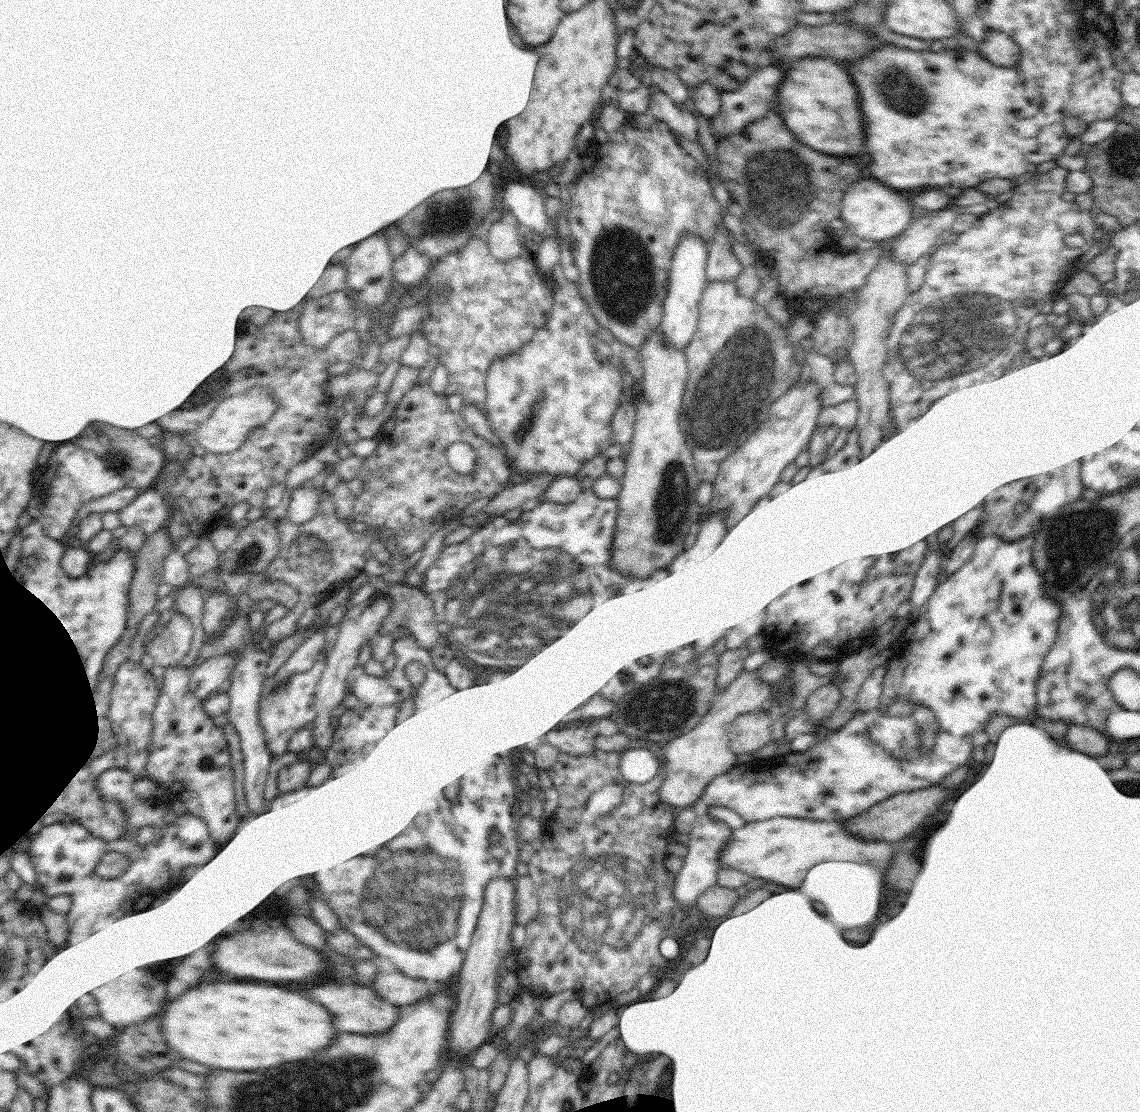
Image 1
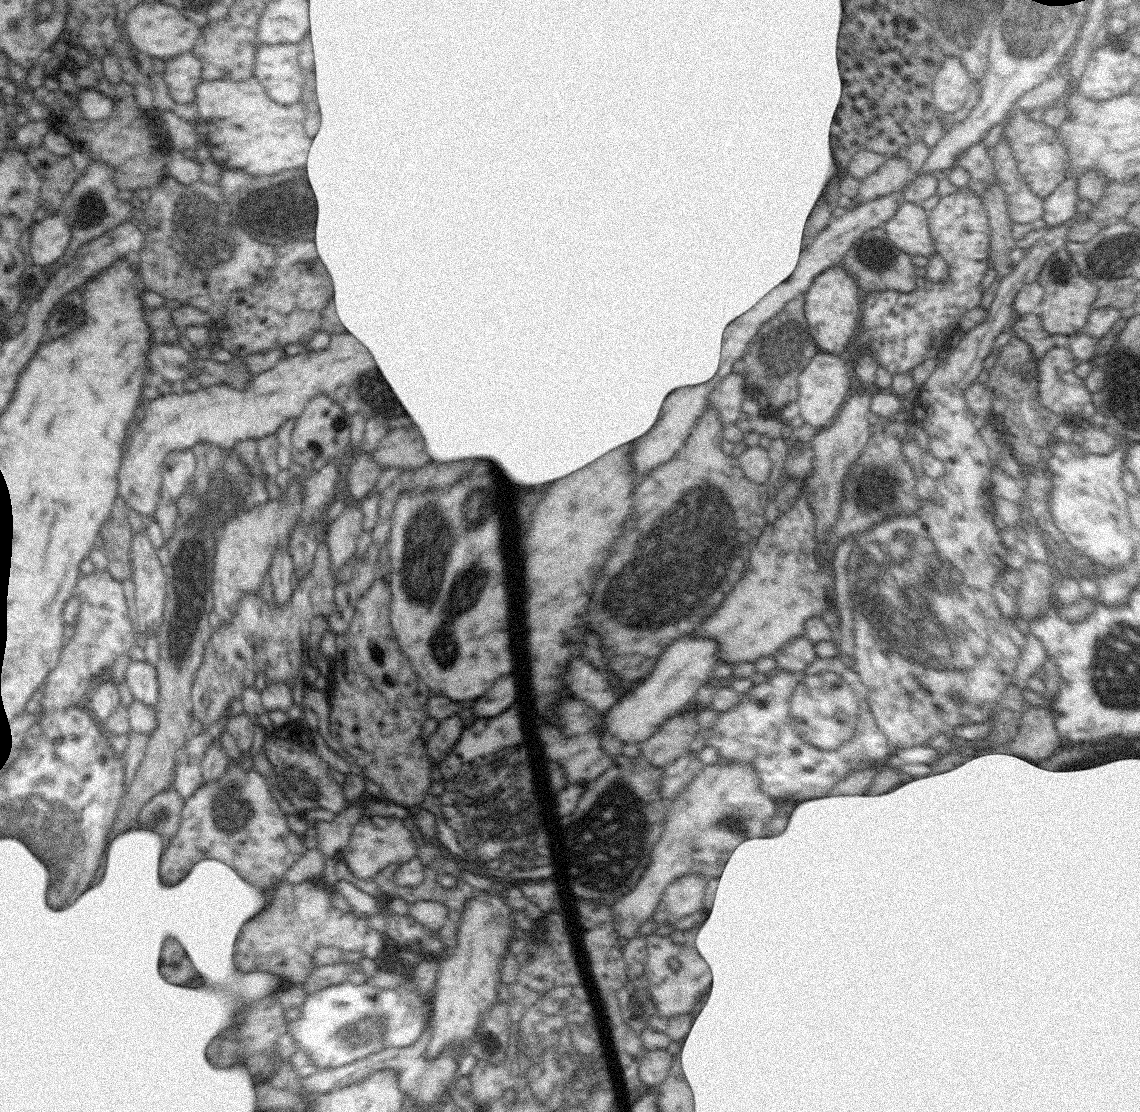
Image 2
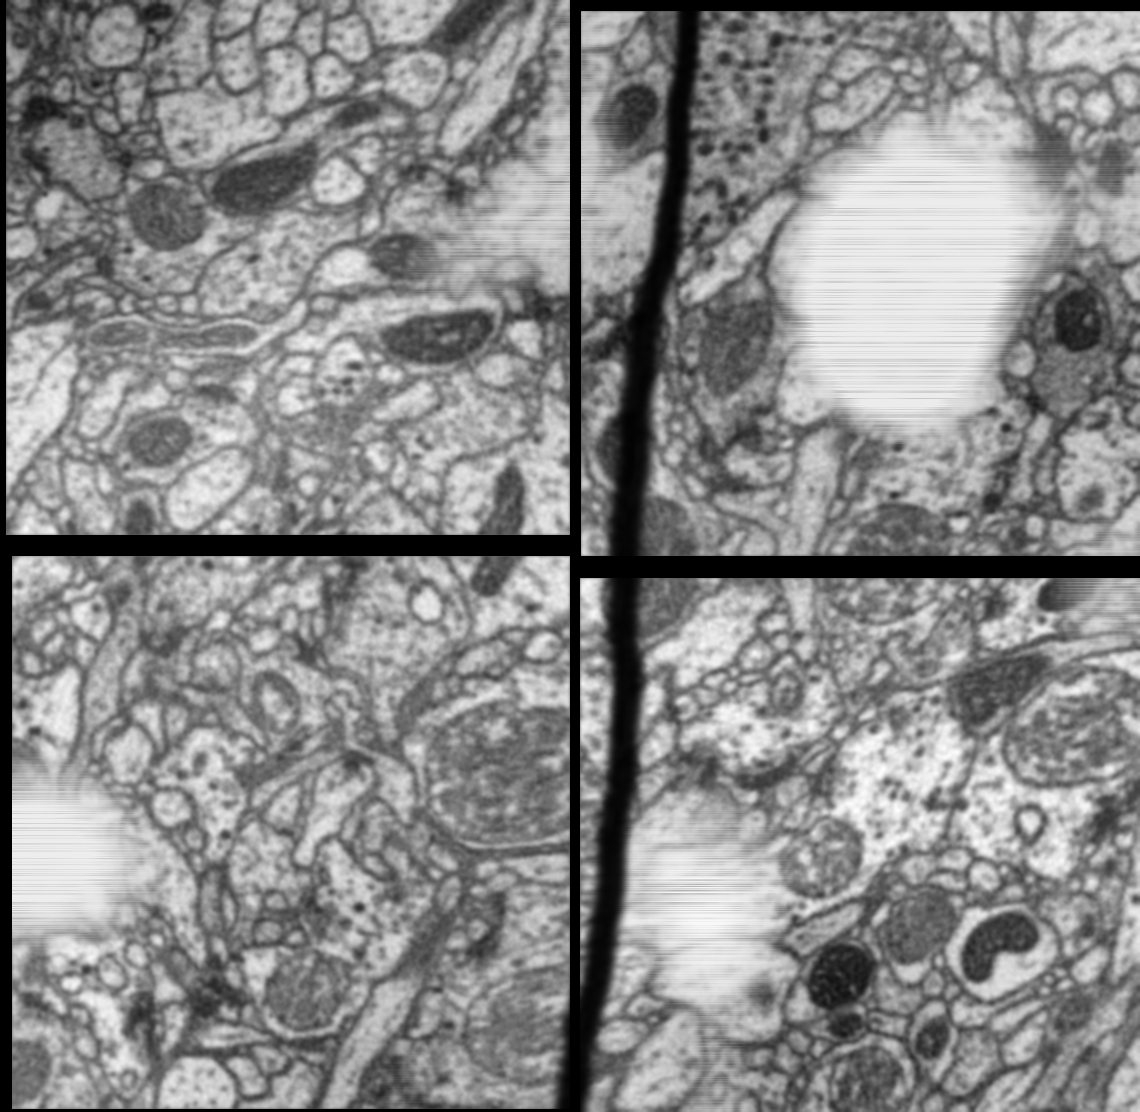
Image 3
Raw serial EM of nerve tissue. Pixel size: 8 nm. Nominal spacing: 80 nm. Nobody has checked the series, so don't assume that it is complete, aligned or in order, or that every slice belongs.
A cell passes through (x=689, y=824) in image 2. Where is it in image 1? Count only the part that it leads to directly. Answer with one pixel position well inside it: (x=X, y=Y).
(x=693, y=760)

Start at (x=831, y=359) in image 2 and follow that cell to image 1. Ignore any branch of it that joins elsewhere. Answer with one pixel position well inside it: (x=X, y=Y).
(x=878, y=213)

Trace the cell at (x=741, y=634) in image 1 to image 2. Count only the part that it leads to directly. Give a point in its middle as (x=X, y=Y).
(x=663, y=749)

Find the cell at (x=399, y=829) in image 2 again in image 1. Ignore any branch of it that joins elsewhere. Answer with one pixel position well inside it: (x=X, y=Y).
(x=362, y=623)

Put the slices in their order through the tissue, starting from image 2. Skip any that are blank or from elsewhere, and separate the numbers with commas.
2, 3, 1

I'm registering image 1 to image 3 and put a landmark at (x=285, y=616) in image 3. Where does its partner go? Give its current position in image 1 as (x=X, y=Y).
(x=322, y=489)

